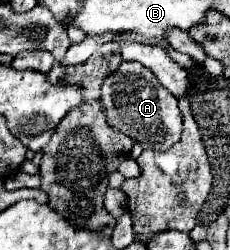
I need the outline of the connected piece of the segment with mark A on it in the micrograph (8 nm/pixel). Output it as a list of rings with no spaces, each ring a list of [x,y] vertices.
[[[122,62],[118,72],[110,74],[102,84],[102,102],[108,122],[120,132],[134,138],[142,148],[166,150],[180,140],[182,112],[178,100],[166,92],[158,78],[138,62]]]

